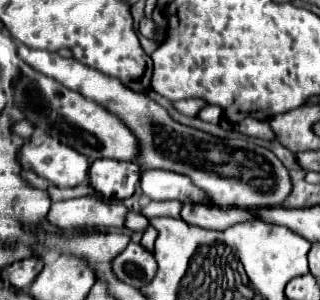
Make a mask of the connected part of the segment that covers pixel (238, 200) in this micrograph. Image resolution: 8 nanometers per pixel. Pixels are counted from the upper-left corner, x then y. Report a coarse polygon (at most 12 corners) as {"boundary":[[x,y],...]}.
{"boundary":[[17,46],[37,72],[139,136],[137,164],[189,176],[213,208],[289,196],[289,172],[251,140],[223,140],[73,58]]}

